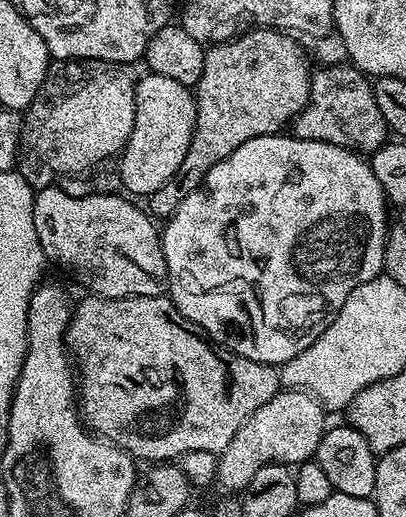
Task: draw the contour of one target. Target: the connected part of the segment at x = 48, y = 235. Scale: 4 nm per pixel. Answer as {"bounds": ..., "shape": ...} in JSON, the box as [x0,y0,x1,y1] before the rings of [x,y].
{"bounds":[34,185,168,298],"shape":[[[59,185],[42,187],[35,191],[34,200],[34,232],[38,232],[38,240],[44,249],[44,257],[49,263],[57,262],[68,274],[73,274],[82,285],[85,291],[101,298],[133,298],[134,296],[154,296],[159,298],[168,294],[168,269],[166,268],[166,256],[160,247],[161,231],[157,223],[143,209],[140,210],[127,197],[119,198],[119,193],[97,193],[97,194],[72,194],[65,191]]]}

